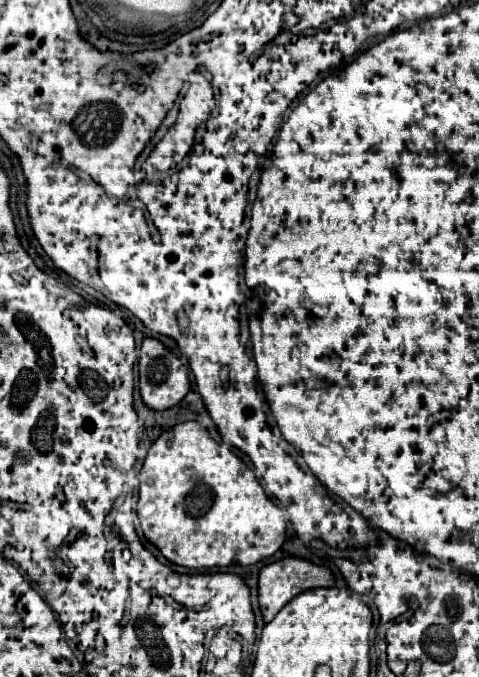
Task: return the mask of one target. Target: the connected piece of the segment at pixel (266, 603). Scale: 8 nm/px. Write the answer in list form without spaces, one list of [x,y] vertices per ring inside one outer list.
[[[284,558],[274,564],[268,564],[260,570],[260,580],[258,580],[258,604],[264,622],[270,622],[294,596],[312,590],[312,588],[332,588],[334,586],[334,576],[328,568],[316,566],[308,560],[302,558]]]

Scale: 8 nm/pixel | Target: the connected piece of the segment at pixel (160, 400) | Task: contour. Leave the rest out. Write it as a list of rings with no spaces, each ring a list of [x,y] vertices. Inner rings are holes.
[[[144,338],[144,342],[142,342],[142,352],[140,352],[140,360],[138,360],[138,378],[140,378],[142,402],[150,410],[158,410],[158,412],[176,406],[190,390],[190,378],[188,378],[186,364],[178,356],[174,356],[156,338]]]

